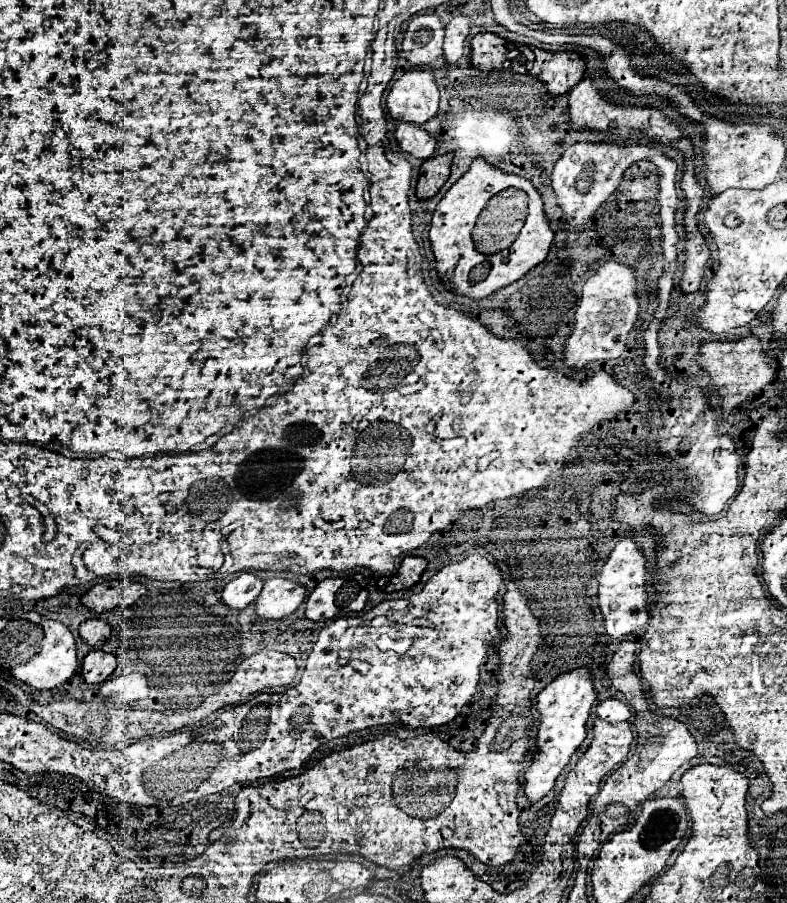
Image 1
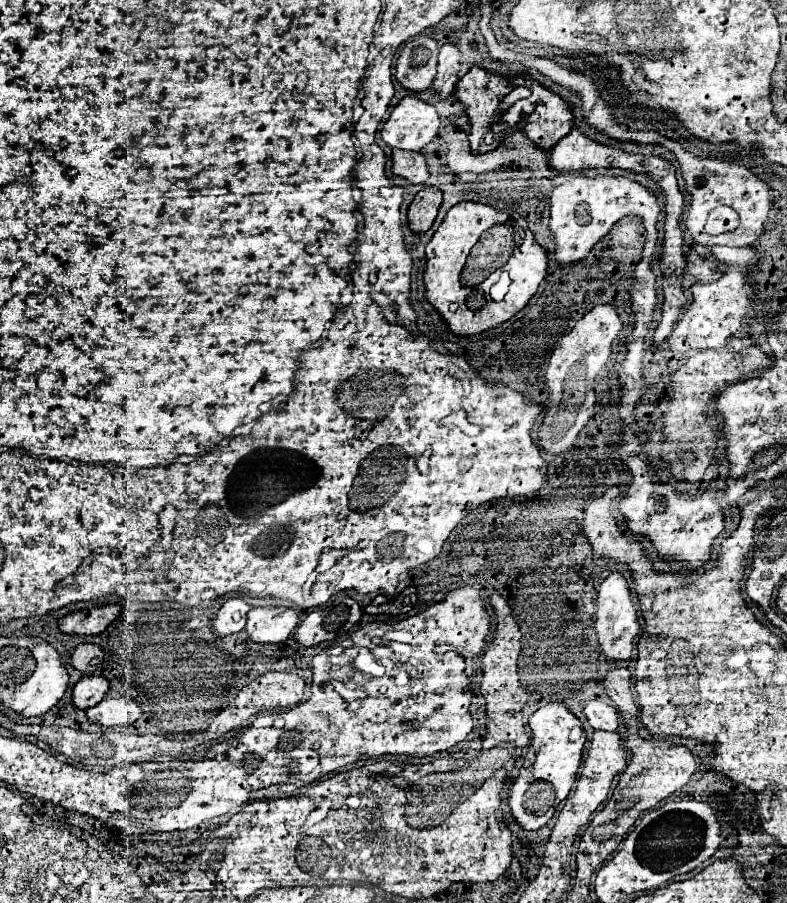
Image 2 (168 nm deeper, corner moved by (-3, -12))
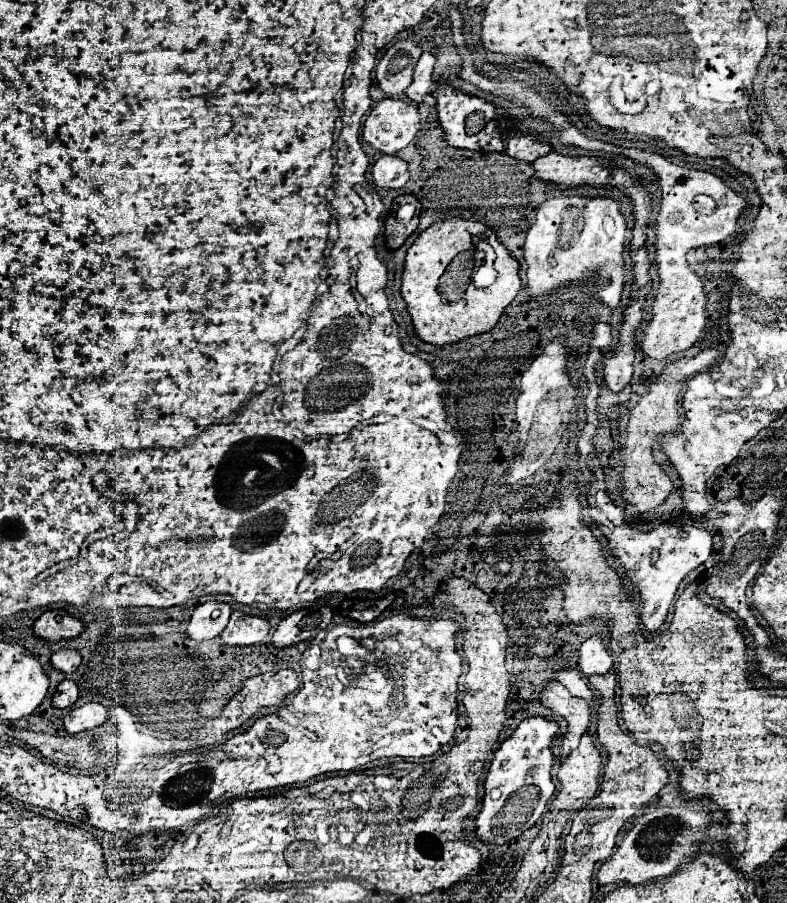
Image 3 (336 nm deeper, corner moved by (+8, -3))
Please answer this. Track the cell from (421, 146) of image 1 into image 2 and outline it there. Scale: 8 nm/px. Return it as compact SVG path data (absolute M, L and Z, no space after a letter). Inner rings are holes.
M393 149L391 161L393 173L407 179L413 185L421 185L429 177L427 159L421 153L403 153L403 149Z

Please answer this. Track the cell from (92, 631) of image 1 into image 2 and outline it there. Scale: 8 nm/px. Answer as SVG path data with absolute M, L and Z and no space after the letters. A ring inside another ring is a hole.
M85 643L85 645L79 645L71 653L71 665L77 671L83 671L85 675L91 675L97 669L97 665L101 665L101 663L103 663L103 651L99 649L99 645Z

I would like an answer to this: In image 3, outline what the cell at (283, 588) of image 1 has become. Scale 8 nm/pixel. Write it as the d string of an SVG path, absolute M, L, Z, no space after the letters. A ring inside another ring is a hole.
M234 610L220 638L224 646L250 646L250 644L260 644L262 640L266 640L270 630L272 630L270 618L250 616L250 614L240 616L240 612Z

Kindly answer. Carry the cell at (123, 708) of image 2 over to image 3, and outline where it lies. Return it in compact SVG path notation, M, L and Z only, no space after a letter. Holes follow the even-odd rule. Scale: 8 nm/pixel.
M88 702L80 708L72 708L64 716L64 728L68 730L68 734L78 734L78 732L92 730L92 728L104 724L108 718L110 718L110 712L106 706L102 706L98 702Z

